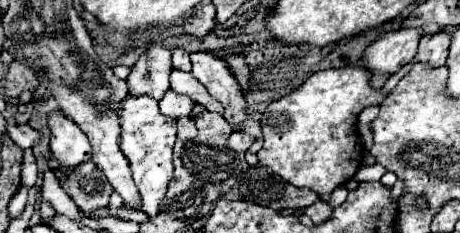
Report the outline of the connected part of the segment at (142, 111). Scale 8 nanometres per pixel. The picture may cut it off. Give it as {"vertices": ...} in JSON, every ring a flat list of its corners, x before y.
{"vertices":[[128,95,122,101,118,119,120,119,120,127,122,127,120,149,126,155,126,159,130,161,134,183,138,185,138,191,144,201,142,211,148,217,156,217,158,209,160,209,160,201,164,199,168,183,174,173,172,149,176,143,176,119,168,119,166,115,162,115,158,109,158,101,150,99,148,95,142,95,142,97]]}

